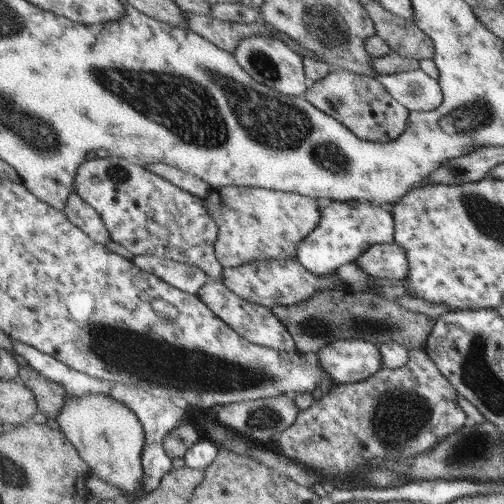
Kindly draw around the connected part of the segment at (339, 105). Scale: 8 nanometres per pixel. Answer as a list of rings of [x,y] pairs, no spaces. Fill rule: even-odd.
[[[342,69],[332,70],[320,82],[309,85],[304,97],[317,109],[335,117],[356,136],[373,143],[387,143],[398,138],[405,131],[409,117],[409,110],[394,100],[376,77]]]

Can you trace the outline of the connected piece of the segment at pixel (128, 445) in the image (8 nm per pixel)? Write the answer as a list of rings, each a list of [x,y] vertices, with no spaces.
[[[68,394],[55,416],[53,425],[64,433],[79,451],[95,476],[122,489],[119,503],[135,503],[143,494],[144,468],[143,451],[146,447],[146,433],[135,412],[110,395],[92,394],[73,397]]]

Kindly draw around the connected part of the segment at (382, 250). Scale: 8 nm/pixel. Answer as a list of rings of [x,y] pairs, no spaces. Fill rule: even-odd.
[[[395,242],[370,246],[355,258],[354,264],[372,279],[404,279],[409,272],[406,255]]]

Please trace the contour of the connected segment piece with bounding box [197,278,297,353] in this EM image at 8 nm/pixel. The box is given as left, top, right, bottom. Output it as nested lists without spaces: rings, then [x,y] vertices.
[[[212,278],[204,283],[197,295],[205,305],[208,305],[208,308],[212,309],[212,312],[217,313],[227,325],[231,325],[241,337],[252,341],[254,344],[262,345],[269,349],[276,349],[280,352],[297,351],[294,337],[288,332],[286,325],[276,316],[272,309],[252,304],[236,296],[220,280],[213,280]]]

